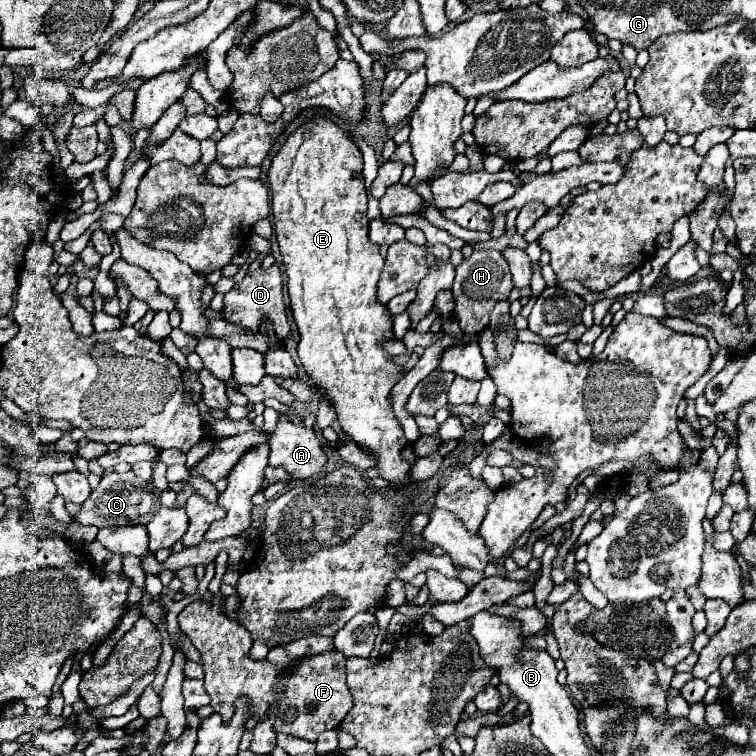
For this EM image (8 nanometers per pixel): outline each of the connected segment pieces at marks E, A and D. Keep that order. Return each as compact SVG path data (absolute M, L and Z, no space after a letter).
M314 116L292 132L272 158L268 188L272 192L274 232L288 274L290 306L300 334L298 356L304 372L334 404L342 430L364 450L378 456L380 476L392 484L404 484L410 464L400 458L400 450L408 440L388 402L392 386L402 378L402 368L390 362L390 354L380 346L384 338L392 336L392 314L376 300L376 284L384 268L384 258L368 238L370 220L366 216L368 196L362 174L362 152L332 120Z
M280 414L276 430L268 434L268 444L270 466L282 466L292 482L322 474L328 466L328 454L314 430L294 426L284 414Z
M272 264L268 270L254 270L246 274L246 278L240 284L234 284L234 288L224 294L224 312L228 322L236 322L248 330L258 330L260 320L268 318L274 324L274 332L280 338L286 338L290 334L290 324L286 320L284 310L284 294L282 294L282 274L278 264Z

